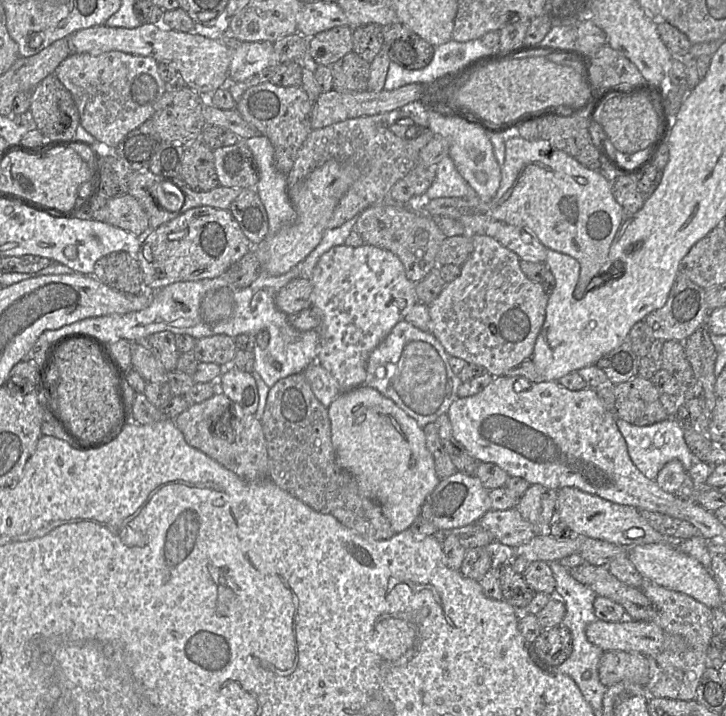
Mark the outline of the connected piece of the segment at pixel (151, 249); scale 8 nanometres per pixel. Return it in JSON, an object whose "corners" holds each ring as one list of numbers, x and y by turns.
{"corners":[[191,208,141,237,137,259,143,271,144,291,158,291,176,282,221,277,253,248,229,210]]}

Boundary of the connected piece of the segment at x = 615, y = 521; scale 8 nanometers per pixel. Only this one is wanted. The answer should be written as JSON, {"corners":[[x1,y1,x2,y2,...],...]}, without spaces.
{"corners":[[563,487,557,491,556,518,564,522,573,535,605,540,626,548,670,540,650,526,634,506,617,504,574,487]]}

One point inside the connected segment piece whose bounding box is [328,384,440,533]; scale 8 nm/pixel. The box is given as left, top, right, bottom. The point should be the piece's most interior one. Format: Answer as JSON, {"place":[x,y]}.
{"place":[384,448]}

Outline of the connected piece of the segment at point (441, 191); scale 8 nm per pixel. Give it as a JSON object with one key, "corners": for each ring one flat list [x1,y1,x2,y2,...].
{"corners":[[446,156,436,165,436,176,421,201,440,197,477,196,457,171,453,160]]}

